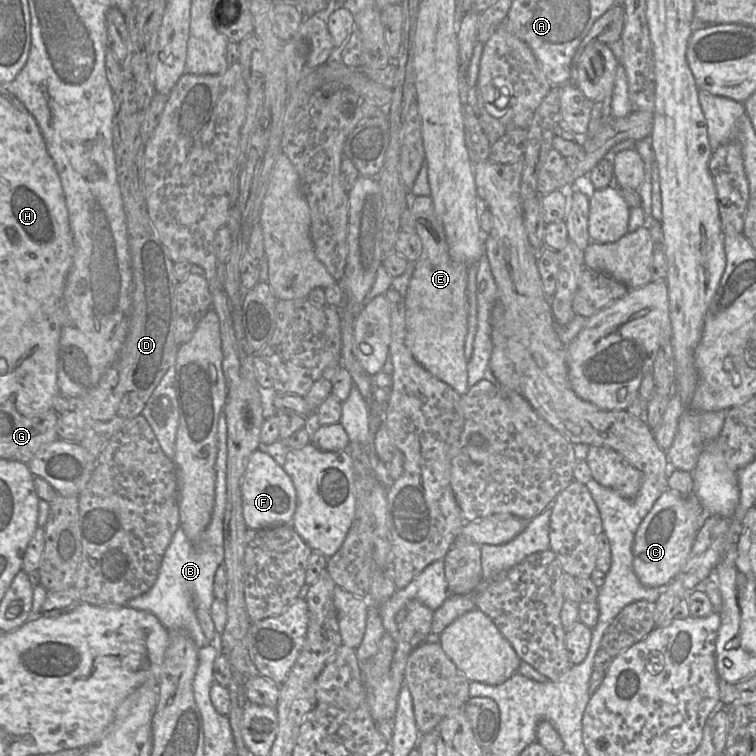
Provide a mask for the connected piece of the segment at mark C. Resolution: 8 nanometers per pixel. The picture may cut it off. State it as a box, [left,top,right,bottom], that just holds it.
[633,488,706,587]

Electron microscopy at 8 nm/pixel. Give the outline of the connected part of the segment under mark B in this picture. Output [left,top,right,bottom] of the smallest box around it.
[129,411,227,648]

